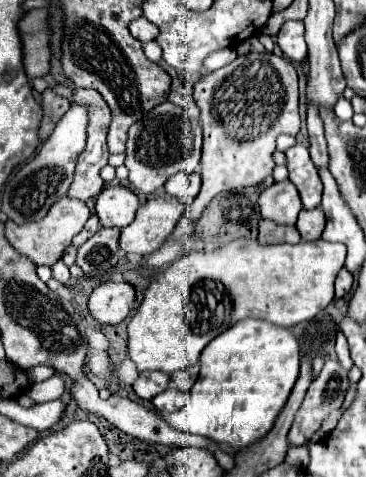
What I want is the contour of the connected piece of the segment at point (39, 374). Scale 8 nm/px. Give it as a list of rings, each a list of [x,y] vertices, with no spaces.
[[[31,368],[31,370],[27,370],[27,374],[29,374],[31,382],[43,382],[43,380],[51,378],[55,374],[55,370],[51,370],[51,368]]]

